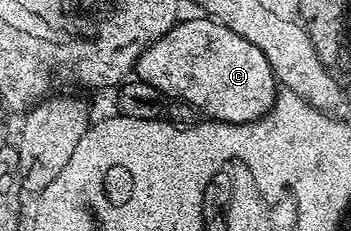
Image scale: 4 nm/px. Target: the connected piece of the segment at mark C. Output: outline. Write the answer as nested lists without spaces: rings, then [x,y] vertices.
[[[181,19],[167,34],[155,40],[137,60],[135,75],[142,82],[150,82],[150,86],[162,90],[165,98],[171,98],[173,101],[184,100],[188,104],[193,104],[197,113],[213,120],[231,124],[261,120],[276,105],[278,91],[276,71],[266,58],[266,54],[262,54],[262,50],[258,50],[254,42],[246,42],[246,38],[234,34],[234,30],[222,26],[217,20],[199,19]]]

